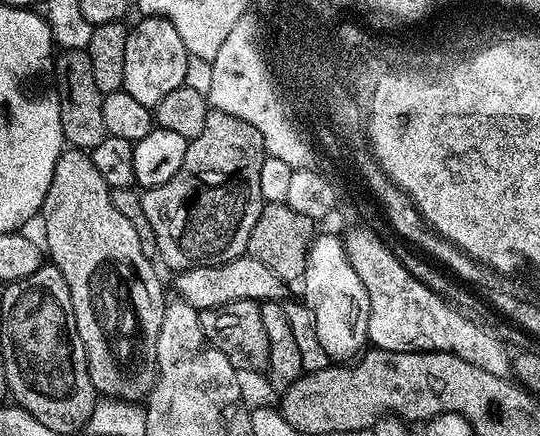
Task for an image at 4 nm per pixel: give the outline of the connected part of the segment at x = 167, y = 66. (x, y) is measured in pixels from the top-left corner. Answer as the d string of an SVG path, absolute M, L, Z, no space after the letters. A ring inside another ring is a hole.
M141 17L138 20L137 24L129 27L125 64L123 65L123 90L131 93L131 97L135 97L135 101L139 101L139 105L156 109L159 101L163 101L163 97L167 97L167 93L186 86L185 74L189 71L191 56L189 50L183 45L182 39L179 38L179 33L175 33L175 25L170 19Z

